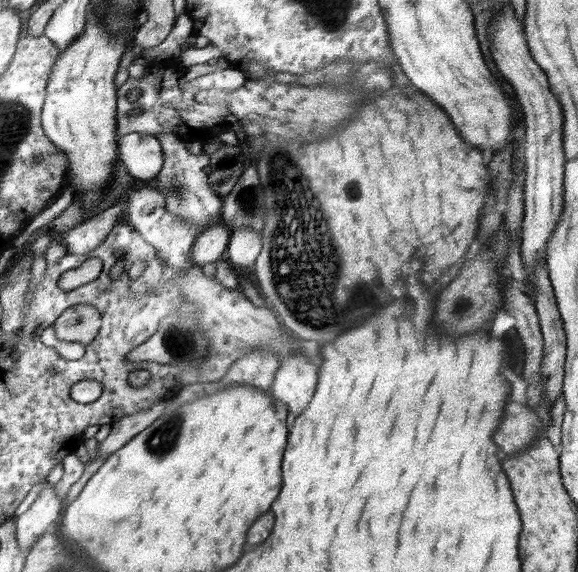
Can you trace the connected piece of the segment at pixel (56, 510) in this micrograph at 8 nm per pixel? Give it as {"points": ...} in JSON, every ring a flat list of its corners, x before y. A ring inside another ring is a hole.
{"points":[[46,483,34,503,17,520,18,546,26,555,30,553,32,544,62,517,63,499,54,492,54,486]]}

